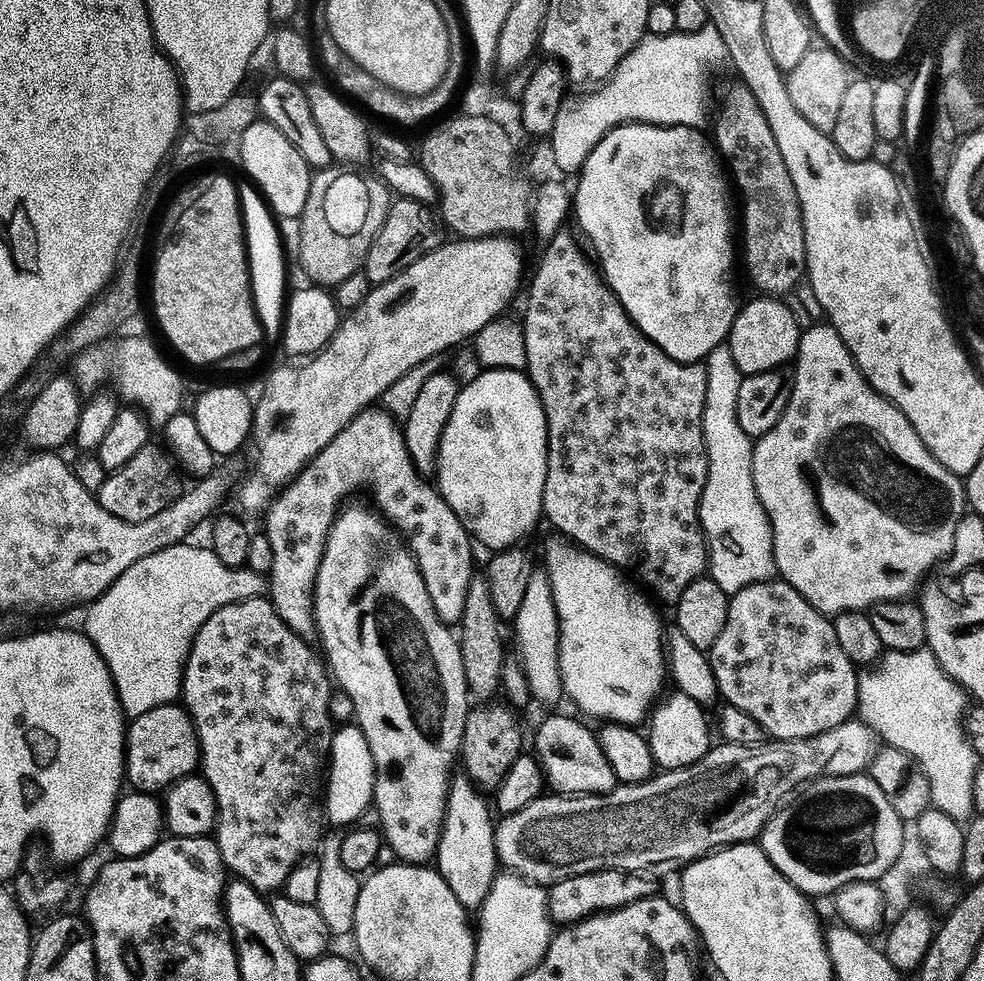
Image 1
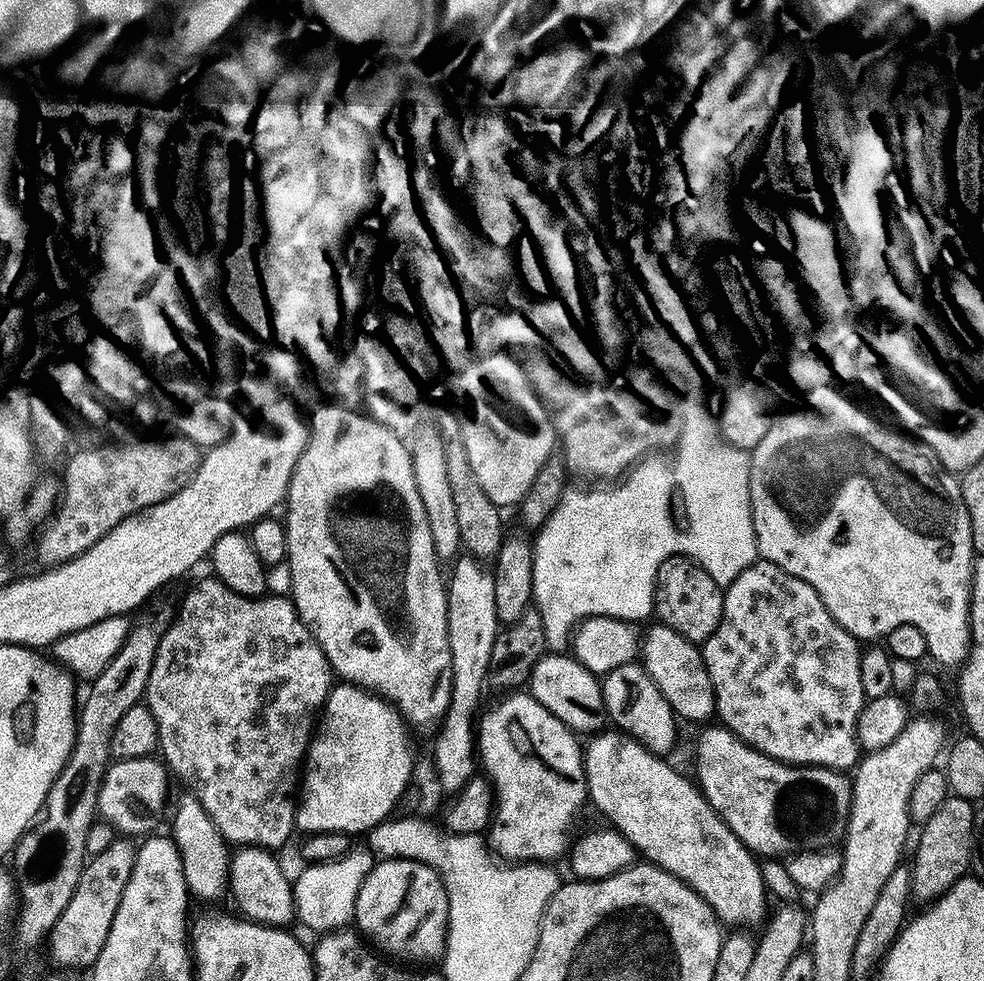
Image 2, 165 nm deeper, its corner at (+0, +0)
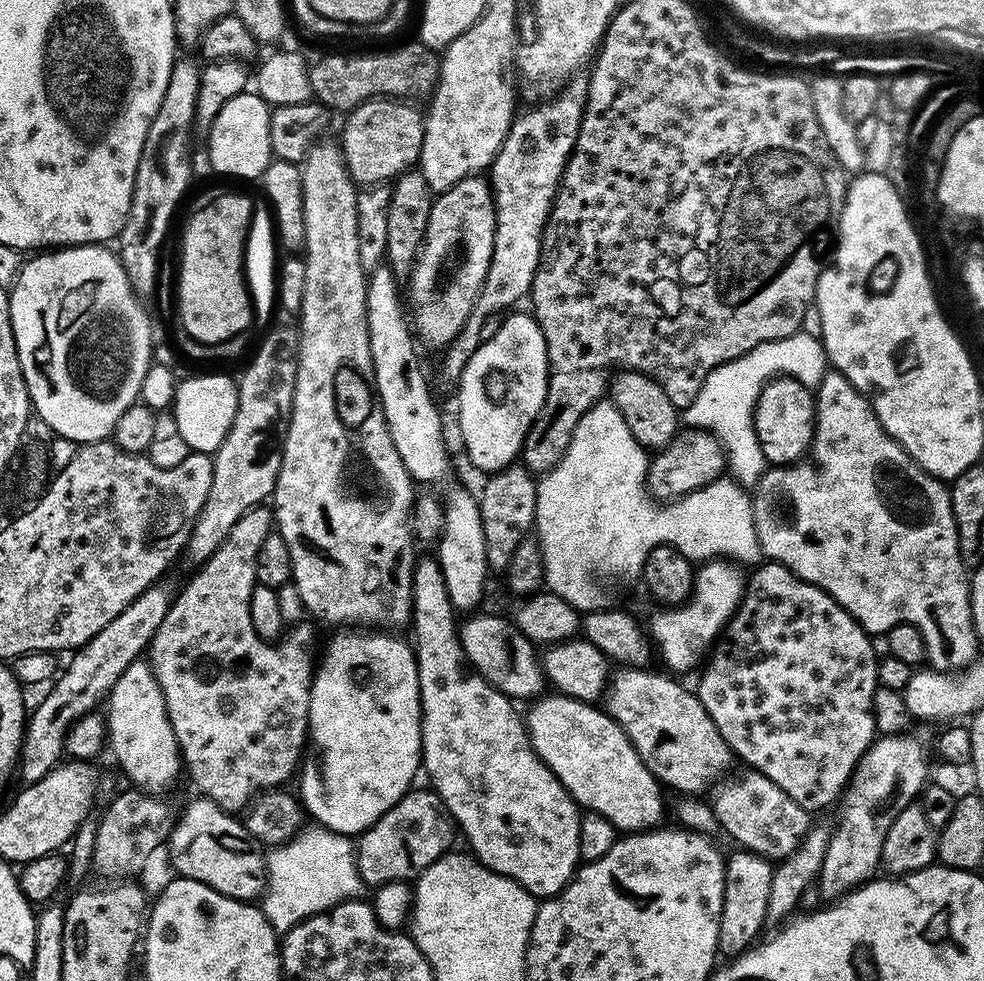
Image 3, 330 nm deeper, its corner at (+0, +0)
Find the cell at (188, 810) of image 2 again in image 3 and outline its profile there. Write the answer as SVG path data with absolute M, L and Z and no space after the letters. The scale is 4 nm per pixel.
M148 662L129 665L114 682L106 697L106 719L110 752L116 755L120 768L143 791L154 794L168 788L182 776L182 757L166 710L162 690L156 687L156 675Z

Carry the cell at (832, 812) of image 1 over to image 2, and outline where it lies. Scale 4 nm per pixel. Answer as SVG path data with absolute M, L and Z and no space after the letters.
M723 726L701 727L700 737L696 740L696 776L695 783L704 800L713 811L724 820L733 834L746 845L748 851L760 858L788 858L805 849L824 850L832 839L839 837L841 819L846 805L852 799L852 785L843 771L831 768L814 768L783 764L772 760L761 752L755 752L744 741L739 740L729 728Z

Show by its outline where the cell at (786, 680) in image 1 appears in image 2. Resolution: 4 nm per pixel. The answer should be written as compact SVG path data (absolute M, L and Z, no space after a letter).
M763 558L757 559L750 566L742 570L732 579L732 583L724 588L724 605L722 606L722 618L718 622L718 630L710 634L710 638L702 645L705 668L708 671L710 682L713 684L713 694L716 696L715 715L719 723L729 728L739 740L744 741L748 747L755 752L761 752L772 760L780 760L783 764L794 764L797 766L811 766L814 768L831 768L833 770L855 769L862 756L862 749L857 743L856 723L860 712L863 710L866 697L862 690L862 670L860 669L860 653L862 651L861 641L851 636L846 629L838 626L826 610L822 598L802 578L794 578L782 566Z

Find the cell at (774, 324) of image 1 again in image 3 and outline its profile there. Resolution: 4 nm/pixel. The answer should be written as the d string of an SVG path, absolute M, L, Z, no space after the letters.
M777 376L776 379L769 380L760 392L752 421L756 427L758 446L769 465L794 464L805 459L812 447L812 435L816 433L816 398L813 389L798 382L792 376Z

